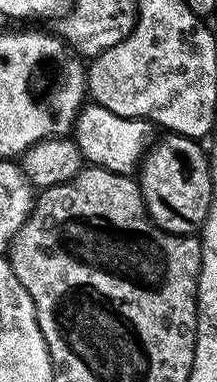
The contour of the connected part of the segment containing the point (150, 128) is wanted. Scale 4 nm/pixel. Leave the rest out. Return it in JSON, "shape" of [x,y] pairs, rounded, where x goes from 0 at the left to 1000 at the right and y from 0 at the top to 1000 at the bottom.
{"shape":[[[438,272],[369,285],[336,327],[336,369],[378,416],[424,437],[493,442],[521,453],[599,458],[627,448],[673,393],[710,377],[724,340],[700,317],[641,309],[576,309],[535,293]]]}

